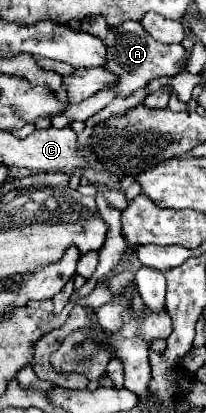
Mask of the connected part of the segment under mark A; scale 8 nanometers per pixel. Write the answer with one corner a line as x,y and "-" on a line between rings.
88,19
88,23
68,23
70,29
76,31
86,31
90,35
96,35
98,39
104,39
104,45
108,49
108,59
106,59
106,69
114,71
116,75
116,87
108,87
108,91
98,91
96,95
68,105
66,111
62,111
60,115
52,117
52,125
54,127
66,127
70,125
70,121
80,119
86,121
92,115
96,115
98,111
102,111
108,103
112,103
116,97
130,97
134,91
138,91
140,87
144,87
150,79
156,77
172,77
178,73
184,73
188,67
188,53
180,43
172,43
172,45
164,45
154,41
142,27
140,21
126,21
120,27
108,27
104,23
104,19

